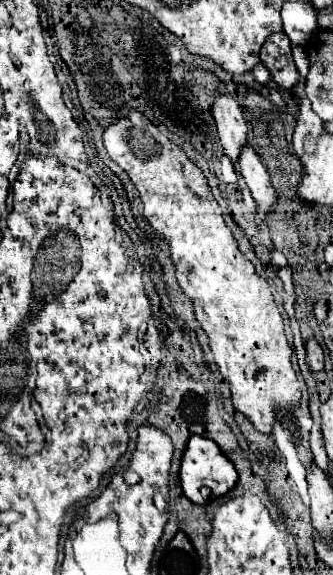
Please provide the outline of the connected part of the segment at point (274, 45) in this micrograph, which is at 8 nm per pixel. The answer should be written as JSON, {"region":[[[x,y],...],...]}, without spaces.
{"region":[[[272,33],[268,41],[264,41],[260,61],[270,71],[272,81],[282,89],[290,89],[298,83],[300,75],[292,61],[292,45],[284,33]]]}

